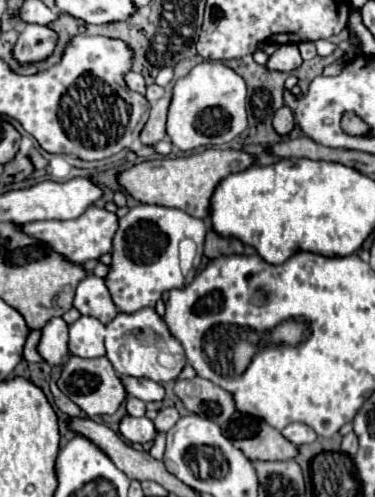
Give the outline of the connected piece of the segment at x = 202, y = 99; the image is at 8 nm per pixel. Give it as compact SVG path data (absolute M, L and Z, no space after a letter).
M204 61L176 81L168 109L166 133L178 149L192 151L202 145L230 143L246 129L246 125L246 83L224 63Z

